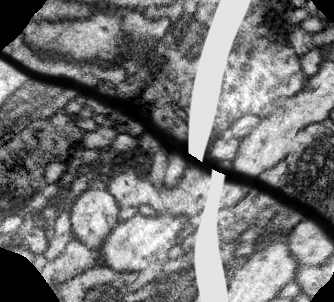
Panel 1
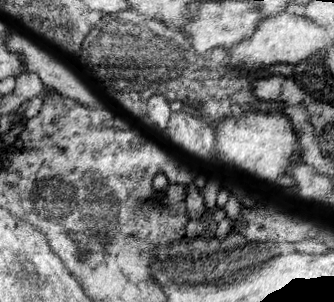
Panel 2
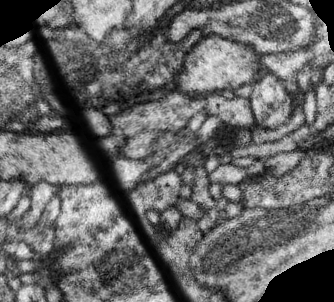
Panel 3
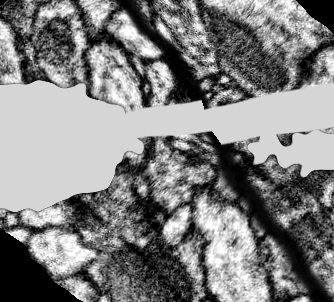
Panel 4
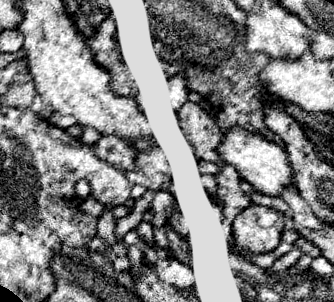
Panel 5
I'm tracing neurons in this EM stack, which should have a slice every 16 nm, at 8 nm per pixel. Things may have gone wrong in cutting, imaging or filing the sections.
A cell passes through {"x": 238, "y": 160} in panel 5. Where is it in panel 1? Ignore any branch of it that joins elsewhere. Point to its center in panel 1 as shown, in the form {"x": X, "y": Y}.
{"x": 144, "y": 243}

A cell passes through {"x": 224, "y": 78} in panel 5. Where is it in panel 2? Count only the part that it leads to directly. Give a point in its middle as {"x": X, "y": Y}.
{"x": 148, "y": 59}

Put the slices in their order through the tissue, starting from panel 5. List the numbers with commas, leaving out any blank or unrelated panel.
5, 2, 3, 4, 1

